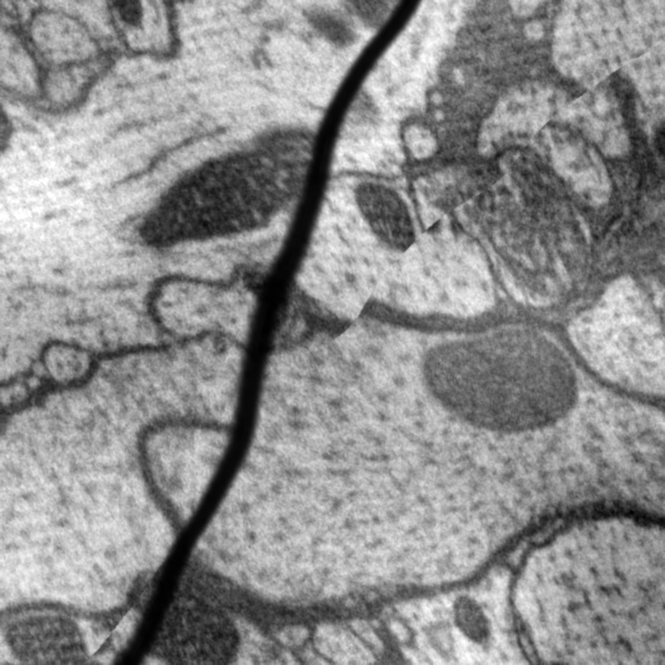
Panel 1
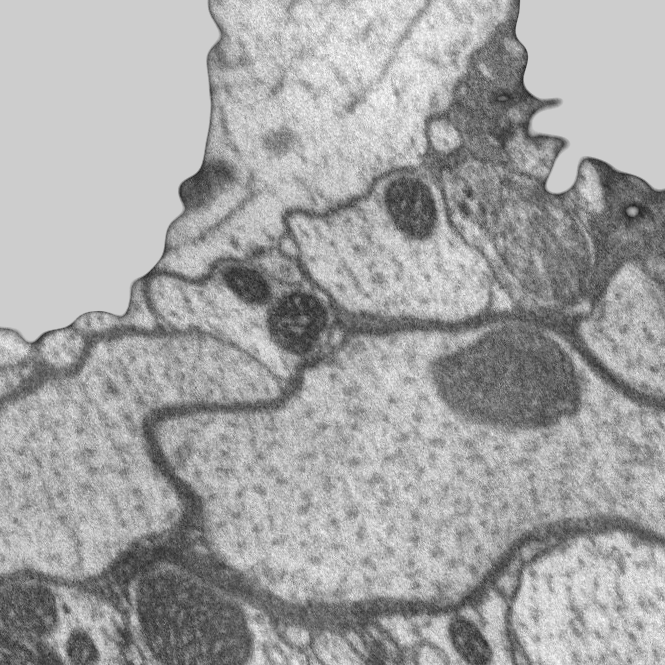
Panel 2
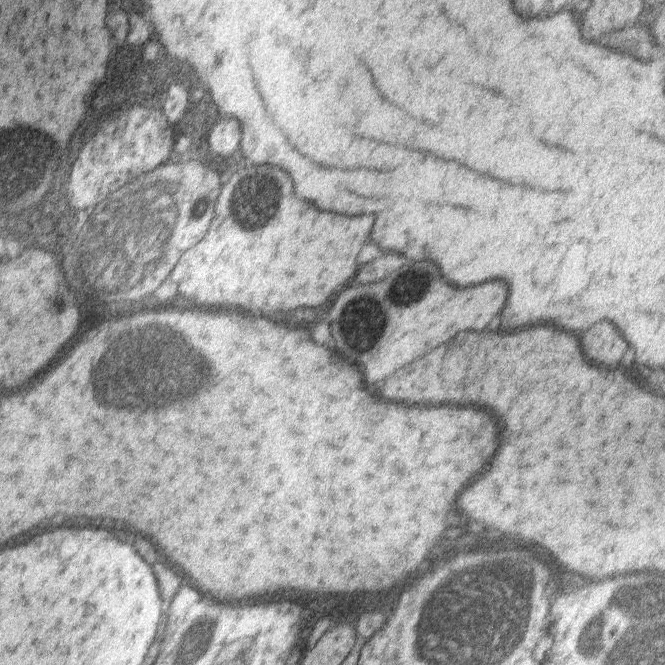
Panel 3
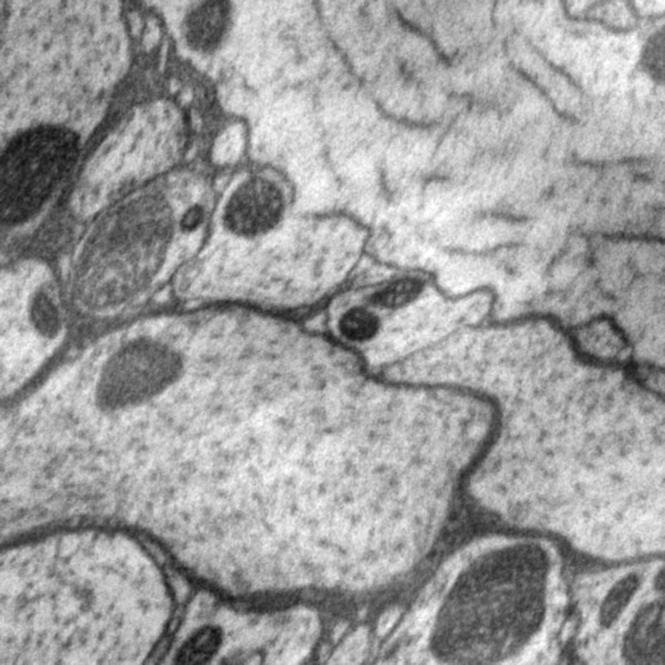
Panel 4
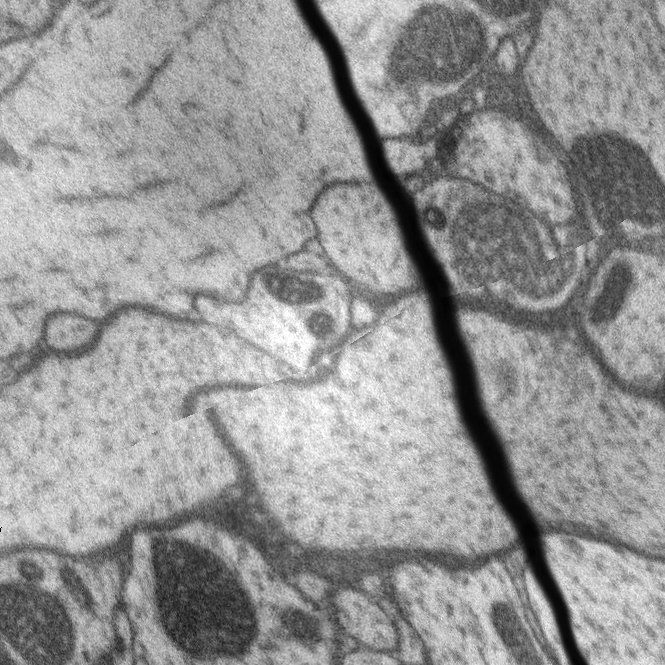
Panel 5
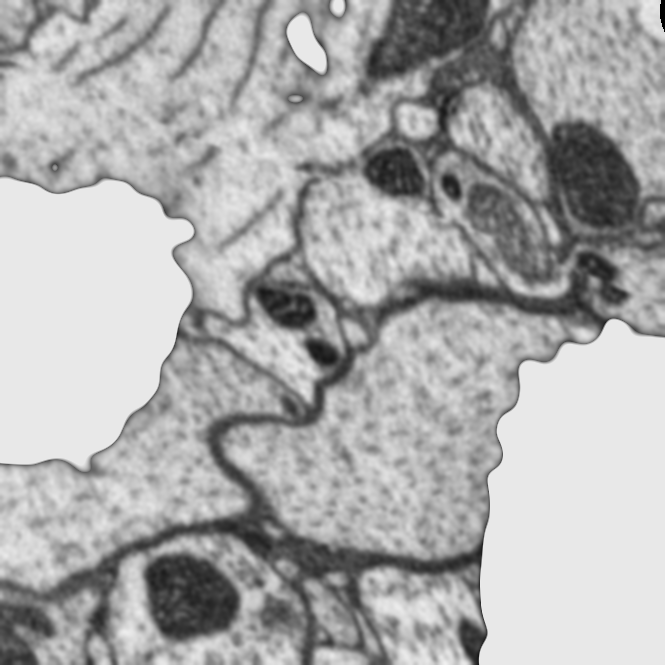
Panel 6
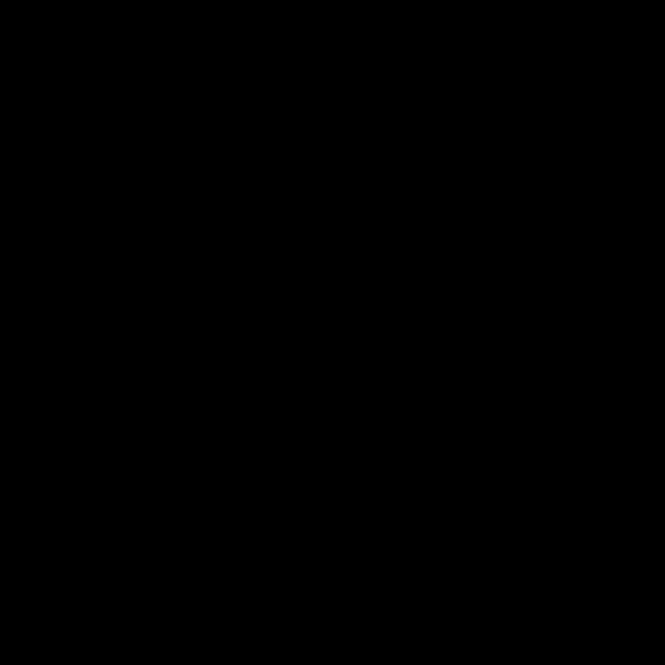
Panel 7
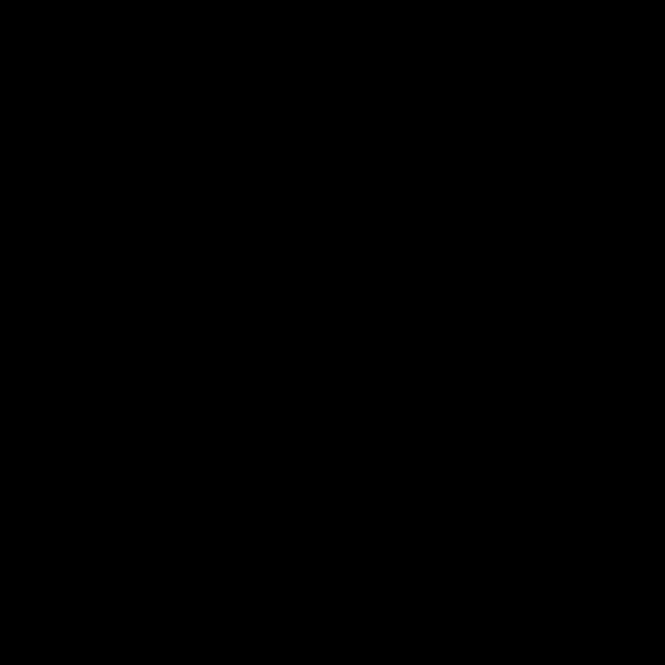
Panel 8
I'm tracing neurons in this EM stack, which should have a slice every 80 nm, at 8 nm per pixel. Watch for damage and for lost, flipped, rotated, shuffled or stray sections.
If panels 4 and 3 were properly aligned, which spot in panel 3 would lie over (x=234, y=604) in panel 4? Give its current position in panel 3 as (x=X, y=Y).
(x=228, y=595)

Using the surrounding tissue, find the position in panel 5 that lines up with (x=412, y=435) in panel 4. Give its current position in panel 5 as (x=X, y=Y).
(x=287, y=431)

